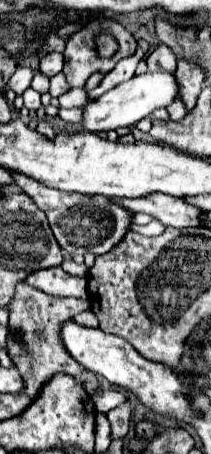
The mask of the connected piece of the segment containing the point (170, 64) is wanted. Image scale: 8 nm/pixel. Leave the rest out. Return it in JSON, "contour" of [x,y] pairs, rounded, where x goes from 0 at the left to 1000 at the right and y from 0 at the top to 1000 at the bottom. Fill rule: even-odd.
{"contour":[[[777,95],[749,99],[692,130],[701,139],[701,156],[749,156],[749,152],[787,152],[787,156],[825,156],[834,152],[834,121],[825,112],[806,112],[806,104],[787,104]]]}

